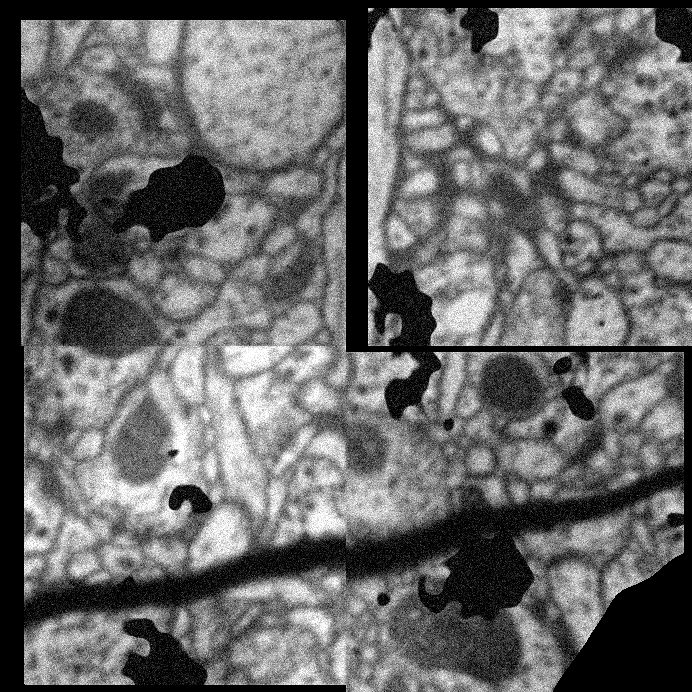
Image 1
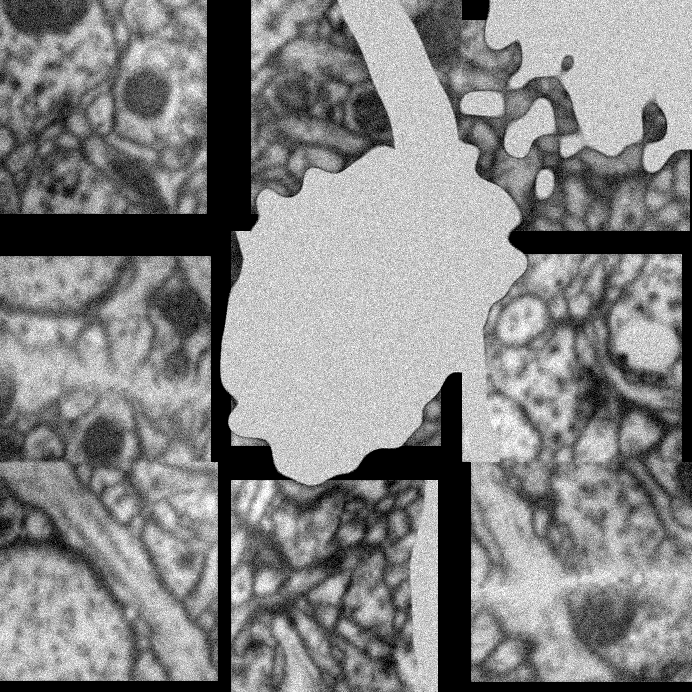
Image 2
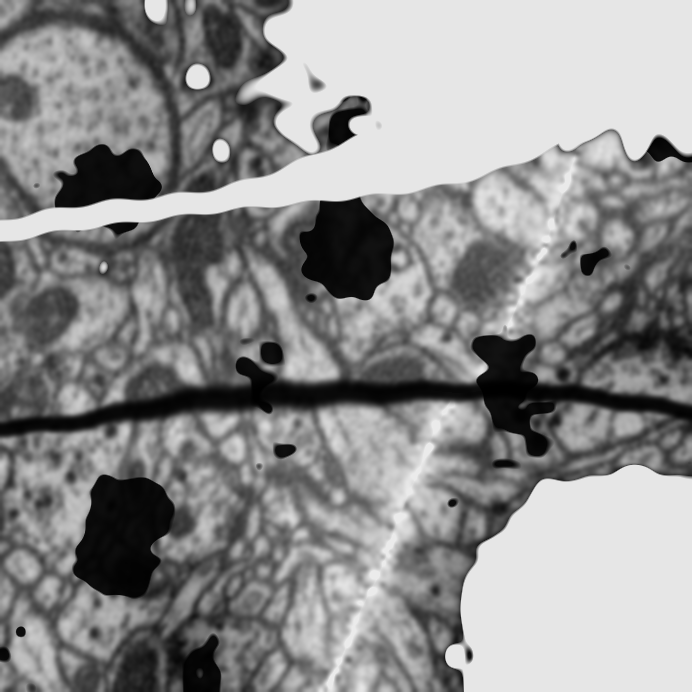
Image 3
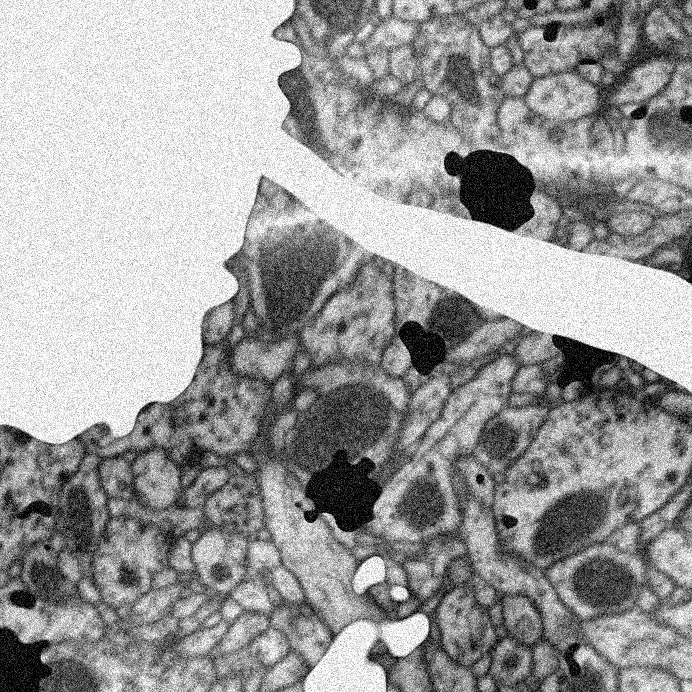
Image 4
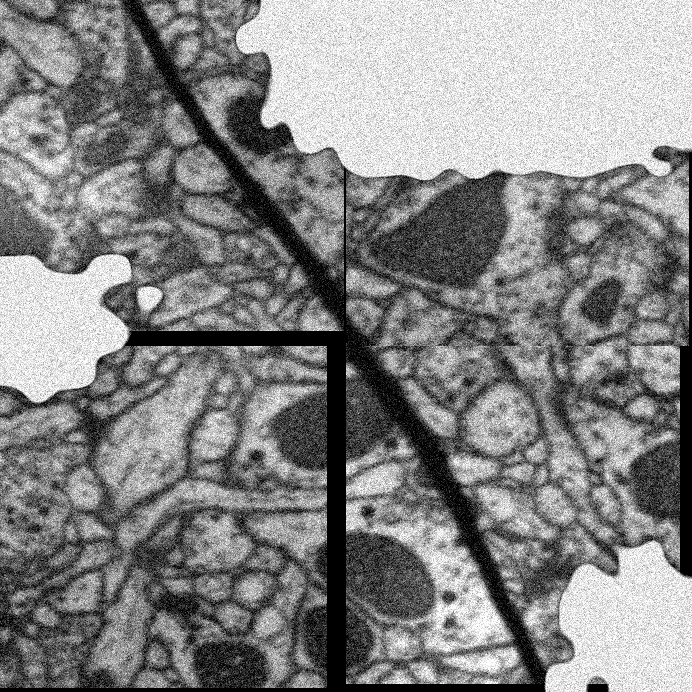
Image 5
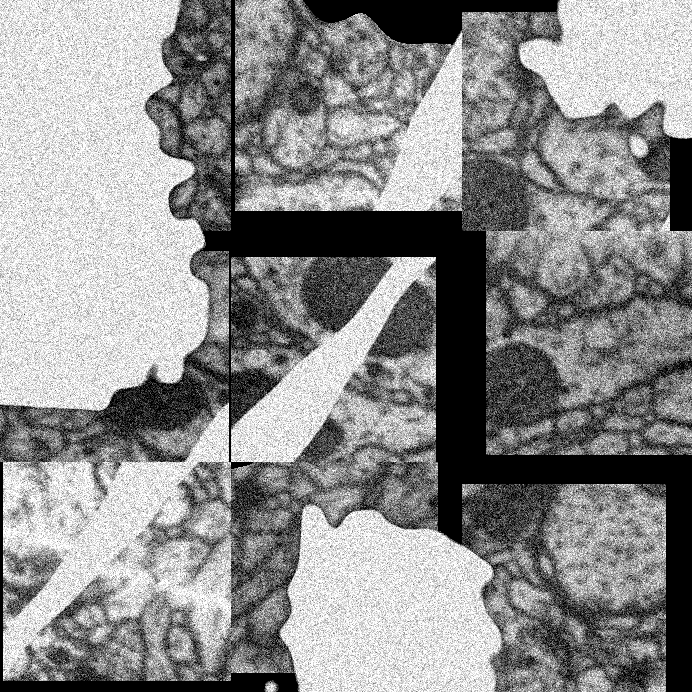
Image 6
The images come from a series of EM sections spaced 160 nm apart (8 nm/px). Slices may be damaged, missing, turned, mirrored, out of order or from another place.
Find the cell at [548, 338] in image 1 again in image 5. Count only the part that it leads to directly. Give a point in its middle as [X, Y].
[455, 364]

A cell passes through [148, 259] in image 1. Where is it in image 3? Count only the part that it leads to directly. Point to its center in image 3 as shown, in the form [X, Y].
[75, 403]

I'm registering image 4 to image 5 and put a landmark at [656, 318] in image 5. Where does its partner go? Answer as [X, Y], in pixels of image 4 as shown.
[506, 71]

